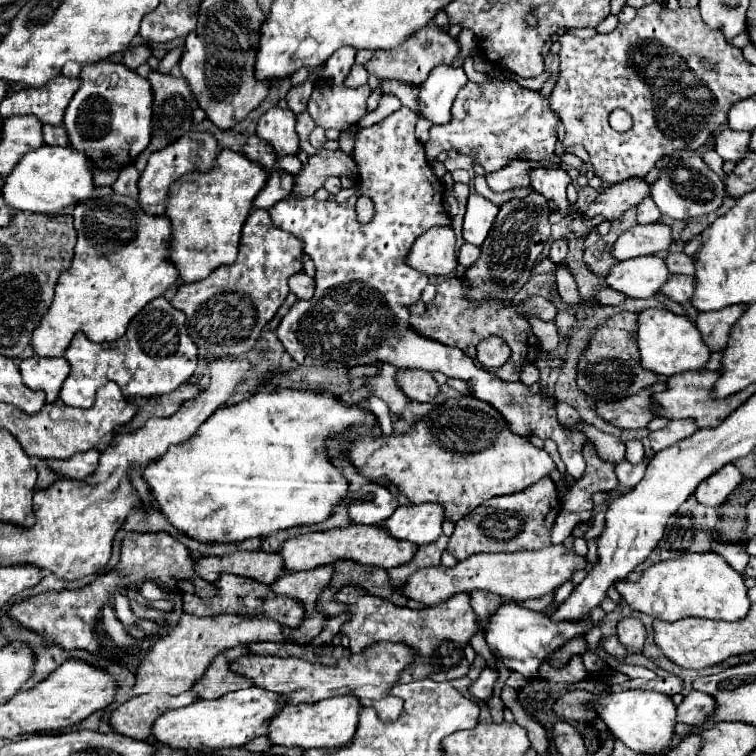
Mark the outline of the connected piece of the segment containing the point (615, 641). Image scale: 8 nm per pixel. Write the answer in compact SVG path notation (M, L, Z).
M611 635L605 643L603 643L603 647L611 653L611 655L621 655L621 657L627 657L629 655L629 651L627 651L627 647L619 641L619 637L615 637L615 635Z

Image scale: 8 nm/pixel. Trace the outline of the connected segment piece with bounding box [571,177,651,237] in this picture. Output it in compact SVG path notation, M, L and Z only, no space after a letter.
M629 177L627 181L615 183L599 193L599 197L589 205L589 209L583 213L581 219L575 219L571 229L577 237L585 237L591 227L599 225L601 221L617 219L621 217L629 207L637 207L639 201L649 197L651 183L645 181L645 177Z

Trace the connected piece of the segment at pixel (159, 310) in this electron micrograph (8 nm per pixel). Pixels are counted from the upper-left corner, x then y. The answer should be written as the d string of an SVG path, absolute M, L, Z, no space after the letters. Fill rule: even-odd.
M153 299L129 323L127 333L111 343L95 343L85 333L75 333L69 349L65 351L71 363L71 373L61 387L61 401L71 407L91 407L99 387L115 381L125 397L141 395L155 397L175 391L181 383L189 381L197 367L197 347L187 337L185 315L171 307L167 299Z

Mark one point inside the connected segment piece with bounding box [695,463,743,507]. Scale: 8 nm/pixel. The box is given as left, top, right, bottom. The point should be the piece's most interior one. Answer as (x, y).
(719, 486)

